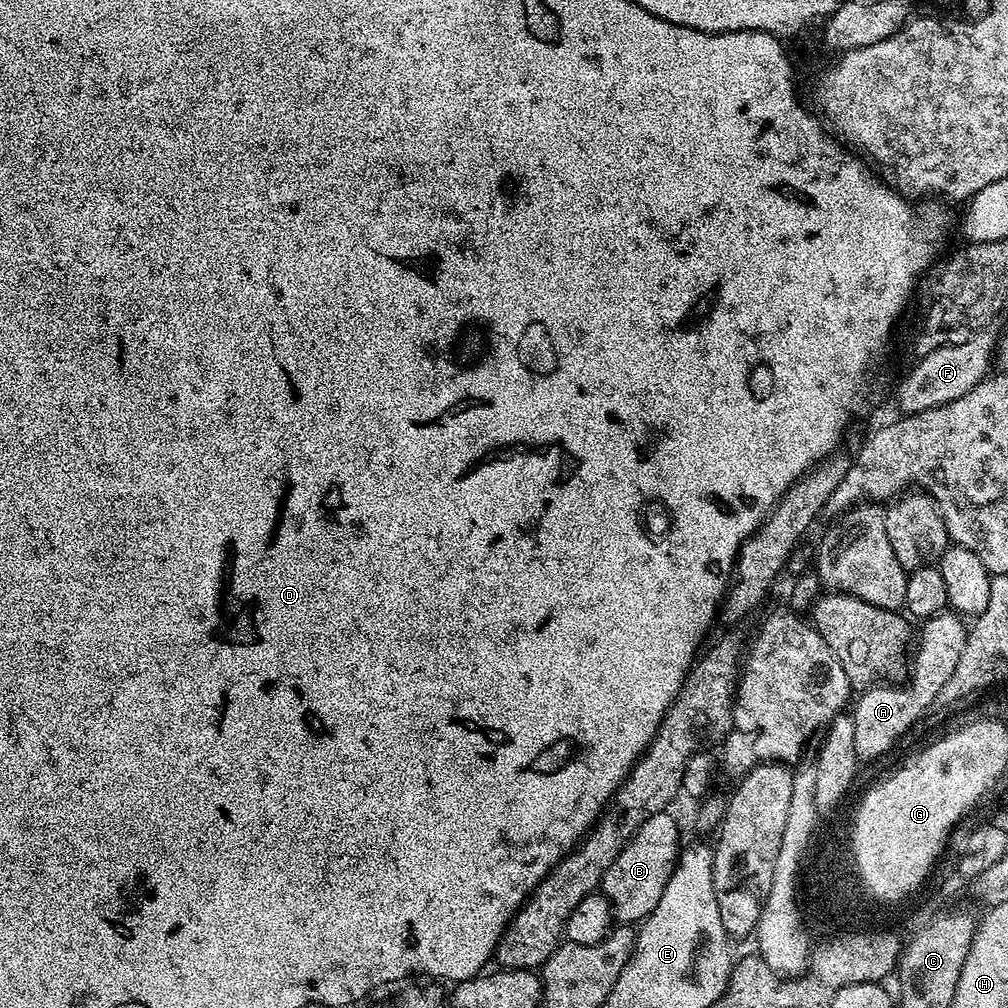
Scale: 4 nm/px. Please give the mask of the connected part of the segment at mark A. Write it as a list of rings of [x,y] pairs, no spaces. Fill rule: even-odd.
[[[945,610],[923,621],[919,627],[914,655],[910,660],[910,671],[906,676],[908,684],[893,686],[888,682],[877,683],[873,687],[863,689],[851,705],[854,750],[860,762],[876,762],[881,759],[879,756],[886,755],[888,751],[891,753],[896,747],[898,738],[902,738],[902,734],[906,734],[908,729],[914,726],[914,722],[921,720],[924,713],[932,707],[934,698],[938,698],[938,690],[946,686],[950,674],[954,674],[954,666],[958,666],[962,646],[966,646],[968,637],[965,621],[956,612]]]

